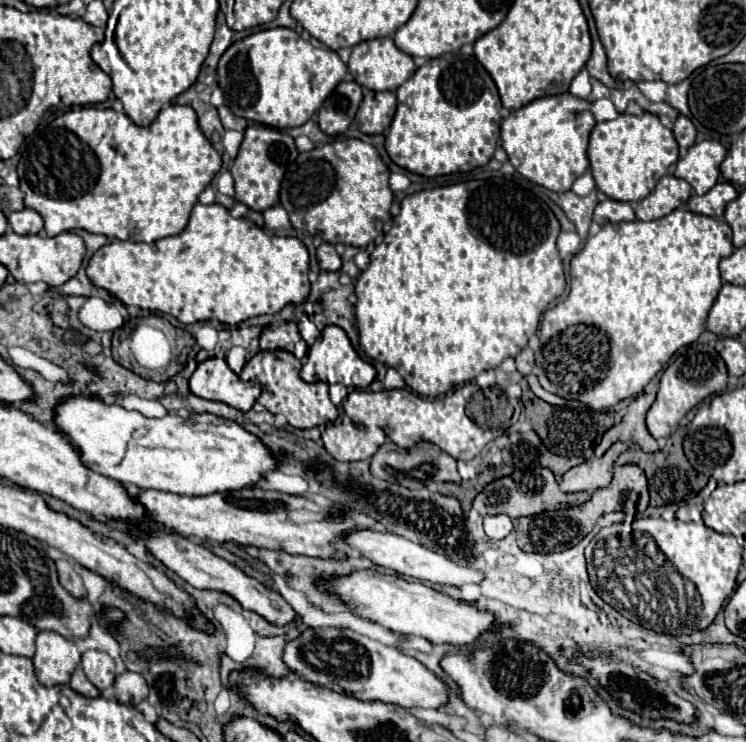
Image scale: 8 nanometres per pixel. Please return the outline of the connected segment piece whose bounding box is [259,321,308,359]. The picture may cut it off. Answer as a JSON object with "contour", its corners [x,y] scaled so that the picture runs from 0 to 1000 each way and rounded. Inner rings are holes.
{"contour":[[[382,433],[371,443],[353,443],[347,457],[350,470],[361,470],[361,473],[379,470],[379,473],[390,473],[395,481],[405,484],[412,476],[413,466],[398,442],[395,434]]]}

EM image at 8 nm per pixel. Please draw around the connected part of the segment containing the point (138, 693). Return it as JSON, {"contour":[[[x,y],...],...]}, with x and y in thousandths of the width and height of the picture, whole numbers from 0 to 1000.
{"contour":[[[176,904],[162,907],[154,915],[151,926],[154,926],[157,945],[165,950],[186,950],[200,934],[194,915],[186,907],[176,907]]]}

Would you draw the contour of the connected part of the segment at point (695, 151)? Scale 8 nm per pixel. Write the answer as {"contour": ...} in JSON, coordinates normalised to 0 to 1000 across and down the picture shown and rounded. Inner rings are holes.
{"contour":[[[961,190],[932,193],[908,217],[905,239],[918,241],[934,263],[945,263],[945,257],[950,257],[964,241],[964,222],[972,209],[972,198]]]}

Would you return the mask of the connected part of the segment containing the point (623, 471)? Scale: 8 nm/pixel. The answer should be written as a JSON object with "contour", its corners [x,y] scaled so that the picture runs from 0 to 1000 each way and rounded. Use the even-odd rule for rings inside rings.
{"contour":[[[827,627],[824,629],[824,643],[819,648],[819,654],[800,659],[795,664],[795,670],[776,681],[776,683],[765,683],[765,686],[749,686],[749,689],[728,689],[723,694],[712,694],[712,697],[696,697],[688,702],[690,718],[693,718],[693,735],[701,743],[717,743],[717,745],[747,745],[747,743],[757,743],[765,740],[768,735],[773,735],[798,708],[798,702],[808,694],[808,691],[819,691],[819,689],[835,689],[835,678],[838,678],[838,664],[840,662],[851,662],[849,670],[854,667],[854,675],[862,678],[862,683],[867,683],[867,646],[862,640],[862,635],[854,627]]]}

